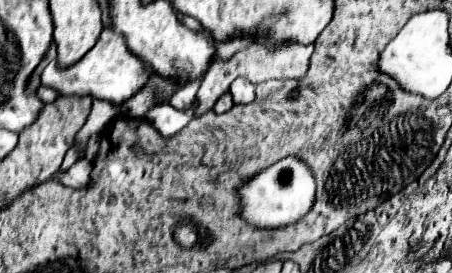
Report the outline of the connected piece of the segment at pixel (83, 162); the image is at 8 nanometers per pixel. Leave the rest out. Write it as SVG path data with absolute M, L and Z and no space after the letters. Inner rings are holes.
M80 159L68 171L58 171L54 175L54 179L60 181L62 185L68 185L68 187L82 187L82 185L88 183L90 169L92 169L90 161L88 159Z

